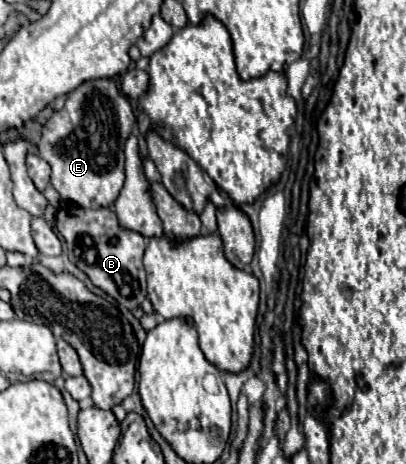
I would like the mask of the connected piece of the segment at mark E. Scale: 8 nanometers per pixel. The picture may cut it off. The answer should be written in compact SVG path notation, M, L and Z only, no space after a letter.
M106 78L88 80L68 94L64 108L54 112L52 118L42 128L42 138L38 144L40 158L44 158L52 168L50 182L64 200L74 202L82 208L92 208L92 210L110 208L114 204L124 184L124 142L126 142L126 136L132 132L134 120L136 118L128 98L120 94L120 90L112 80L106 80Z

